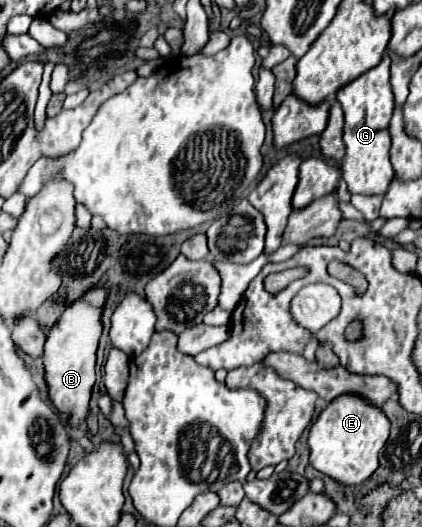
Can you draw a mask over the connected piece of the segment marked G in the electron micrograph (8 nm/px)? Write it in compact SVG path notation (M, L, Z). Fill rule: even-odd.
M386 54L378 66L370 68L356 80L348 82L336 92L336 100L344 112L344 158L340 162L342 180L348 184L352 194L384 194L394 176L394 168L390 164L390 114L394 110L394 94L390 88L390 56Z

